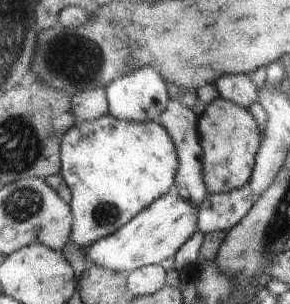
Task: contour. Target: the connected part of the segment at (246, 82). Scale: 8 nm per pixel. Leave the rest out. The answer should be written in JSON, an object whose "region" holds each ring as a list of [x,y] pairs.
{"region":[[[247,74],[227,75],[218,82],[217,87],[219,87],[221,97],[242,105],[245,109],[249,109],[251,103],[257,104],[259,101],[261,89],[257,89],[257,85]]]}

